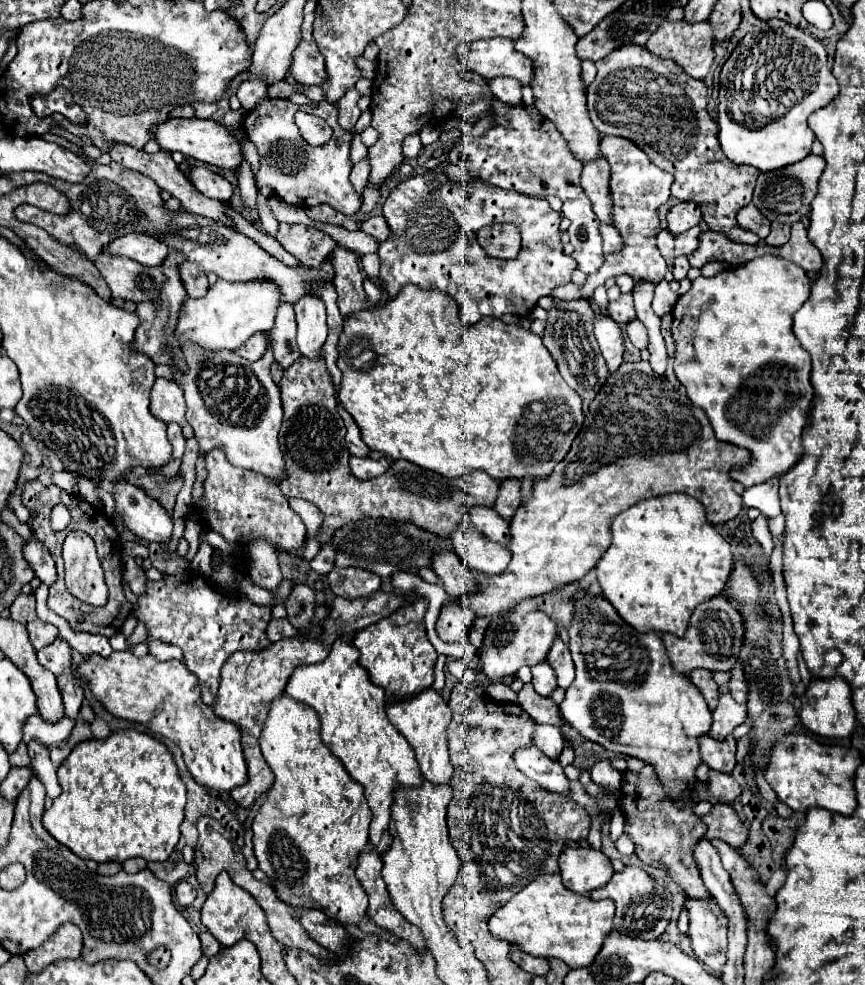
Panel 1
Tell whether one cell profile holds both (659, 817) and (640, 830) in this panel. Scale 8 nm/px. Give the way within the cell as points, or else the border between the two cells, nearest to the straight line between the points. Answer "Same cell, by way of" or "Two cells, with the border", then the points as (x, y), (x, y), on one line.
Same cell, by way of (649, 815)

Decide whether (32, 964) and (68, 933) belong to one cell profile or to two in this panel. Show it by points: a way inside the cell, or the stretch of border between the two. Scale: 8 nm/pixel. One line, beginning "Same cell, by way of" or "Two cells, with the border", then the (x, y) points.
Same cell, by way of (33, 965), (52, 953)

